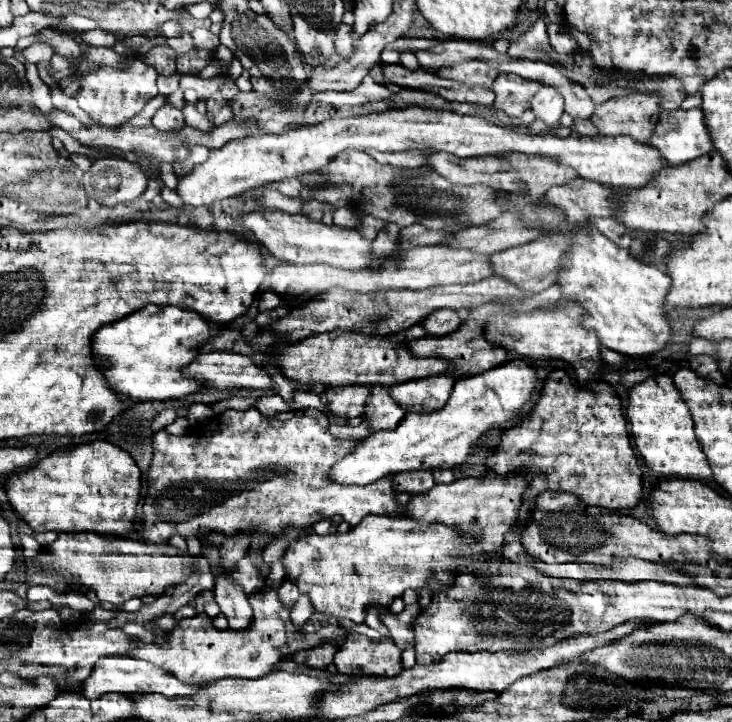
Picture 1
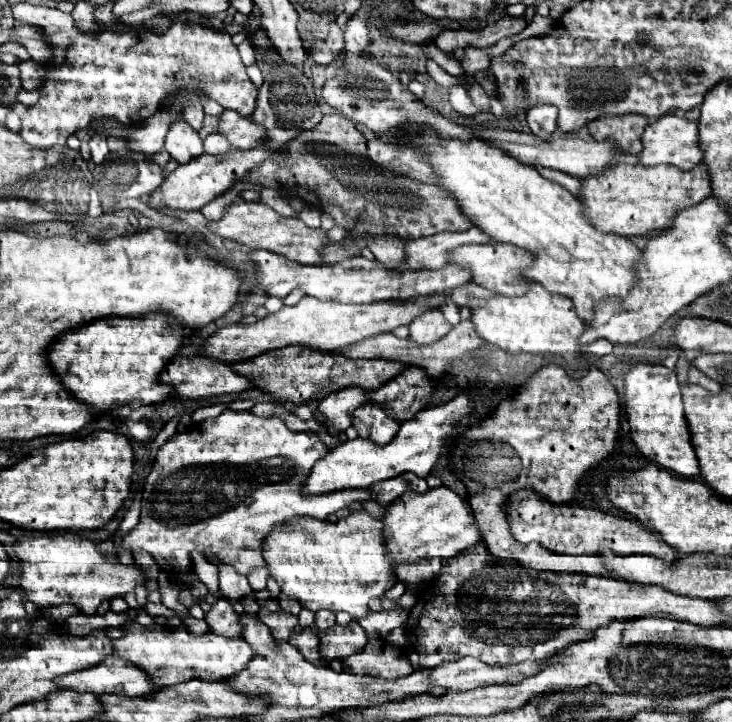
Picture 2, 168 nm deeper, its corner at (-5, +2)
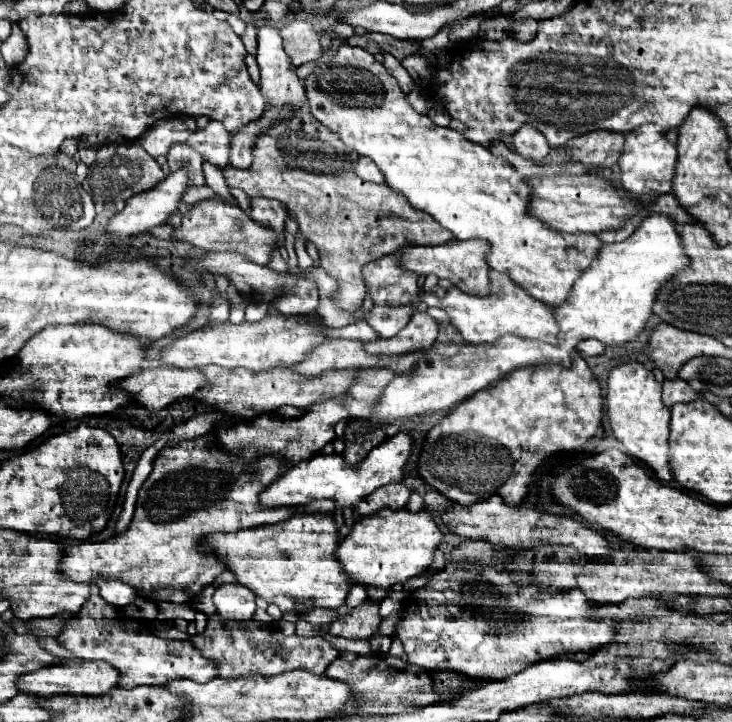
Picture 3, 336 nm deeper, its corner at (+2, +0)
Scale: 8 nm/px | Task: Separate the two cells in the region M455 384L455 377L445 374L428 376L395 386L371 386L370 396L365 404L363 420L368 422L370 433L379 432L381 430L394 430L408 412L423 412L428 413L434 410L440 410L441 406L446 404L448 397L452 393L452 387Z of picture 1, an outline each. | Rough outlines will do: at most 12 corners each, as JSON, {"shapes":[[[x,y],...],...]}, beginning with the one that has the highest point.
{"shapes":[[[428,376],[387,387],[405,413],[446,404],[455,377]],[[370,387],[362,414],[370,433],[394,430],[405,410],[387,387]]]}

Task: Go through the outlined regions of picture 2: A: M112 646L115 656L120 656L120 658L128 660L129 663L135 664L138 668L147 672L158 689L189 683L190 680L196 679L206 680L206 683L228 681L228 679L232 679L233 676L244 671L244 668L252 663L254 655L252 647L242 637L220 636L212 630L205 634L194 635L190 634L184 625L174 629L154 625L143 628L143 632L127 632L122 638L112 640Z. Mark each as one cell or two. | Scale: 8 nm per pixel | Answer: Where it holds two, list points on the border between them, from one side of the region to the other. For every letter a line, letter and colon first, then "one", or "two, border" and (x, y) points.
A: one

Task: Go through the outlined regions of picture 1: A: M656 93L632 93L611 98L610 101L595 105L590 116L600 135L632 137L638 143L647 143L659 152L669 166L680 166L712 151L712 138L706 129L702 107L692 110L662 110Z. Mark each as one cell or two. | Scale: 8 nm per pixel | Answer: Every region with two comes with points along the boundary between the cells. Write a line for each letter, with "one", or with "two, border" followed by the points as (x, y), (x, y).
A: two, border (662, 110), (657, 116), (647, 143)

